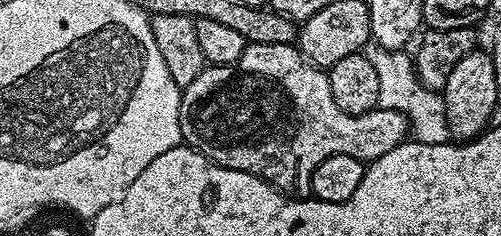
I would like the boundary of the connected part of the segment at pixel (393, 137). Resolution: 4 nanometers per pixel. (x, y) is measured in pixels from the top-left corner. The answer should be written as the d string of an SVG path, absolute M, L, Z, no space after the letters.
M246 43L243 54L236 62L233 64L209 64L199 74L199 78L195 78L195 82L187 85L181 94L181 138L186 145L196 148L197 151L202 152L209 160L214 160L219 166L255 174L261 180L266 180L272 188L278 188L285 195L298 198L310 195L311 174L315 174L315 166L319 166L319 162L324 162L326 158L331 158L331 154L351 154L351 158L359 158L368 162L387 154L387 150L395 150L395 146L404 144L409 135L409 120L399 110L378 106L371 109L370 112L364 112L358 116L347 114L347 110L339 110L339 106L335 106L335 98L331 98L328 75L322 69L316 68L310 60L305 58L300 48L293 44Z

